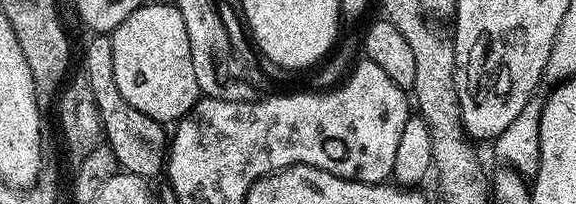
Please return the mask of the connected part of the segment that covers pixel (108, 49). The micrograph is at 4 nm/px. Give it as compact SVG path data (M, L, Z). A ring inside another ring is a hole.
M96 33L84 47L84 67L82 73L90 81L90 89L94 89L94 101L98 101L98 113L101 114L105 129L106 144L114 151L119 166L127 174L140 175L152 181L156 174L163 172L168 157L169 136L165 124L154 117L146 117L146 113L138 113L122 93L118 93L118 81L114 81L114 53L112 37L108 33Z

